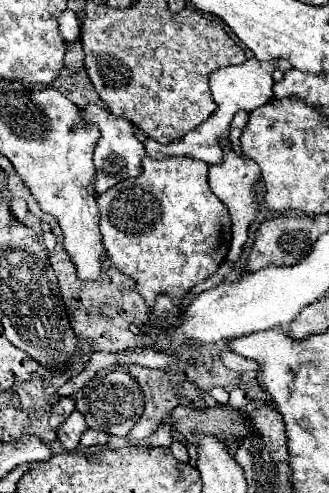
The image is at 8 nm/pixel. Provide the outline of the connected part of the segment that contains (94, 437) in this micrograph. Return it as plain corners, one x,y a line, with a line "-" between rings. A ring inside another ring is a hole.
86,430
82,434
80,446
96,446
96,444
106,444
106,442
108,442
108,434
96,432
96,430

